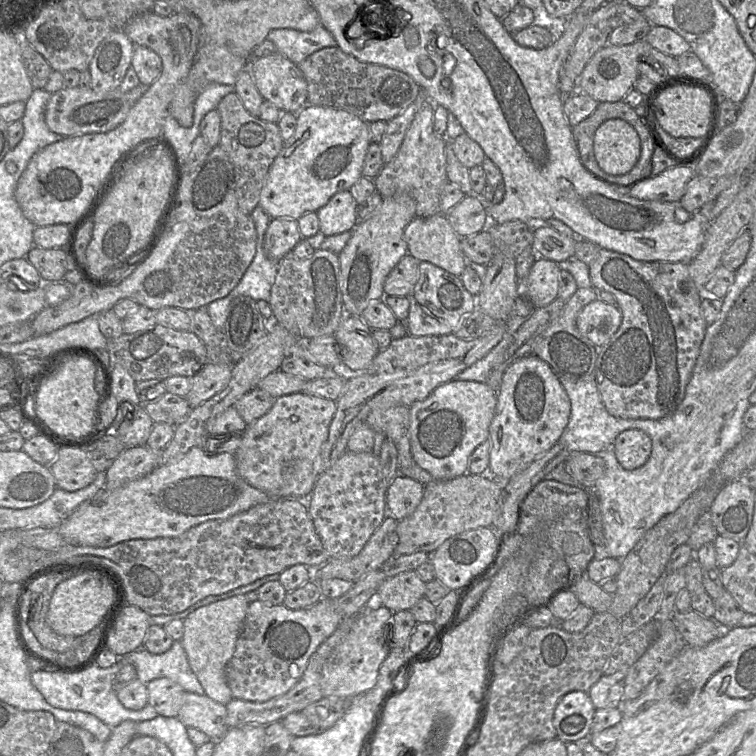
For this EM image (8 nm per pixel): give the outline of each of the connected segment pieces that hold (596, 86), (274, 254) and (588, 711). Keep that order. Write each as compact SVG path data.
M646 40L625 46L607 44L597 51L585 65L577 82L577 92L589 95L598 103L622 101L626 94L634 88L640 76L638 63L642 56L649 56L653 48Z
M273 218L264 234L264 251L275 261L281 261L302 239L297 219Z
M566 693L554 710L553 725L557 731L557 738L565 743L589 739L595 710L588 693Z

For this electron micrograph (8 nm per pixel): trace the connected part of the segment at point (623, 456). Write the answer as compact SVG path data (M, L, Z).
M625 430L616 437L613 452L625 470L634 470L649 460L652 452L652 440L642 430Z

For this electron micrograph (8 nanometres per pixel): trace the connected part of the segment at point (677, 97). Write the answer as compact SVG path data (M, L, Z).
M672 86L655 99L658 130L673 137L701 137L711 112L709 96L701 89Z

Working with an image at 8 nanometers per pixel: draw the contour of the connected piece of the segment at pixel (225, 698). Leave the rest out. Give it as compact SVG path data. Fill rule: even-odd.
M237 595L201 607L183 620L184 632L180 641L190 667L203 687L206 696L223 705L228 704L233 699L227 684L225 668L234 654L249 604L245 595Z

